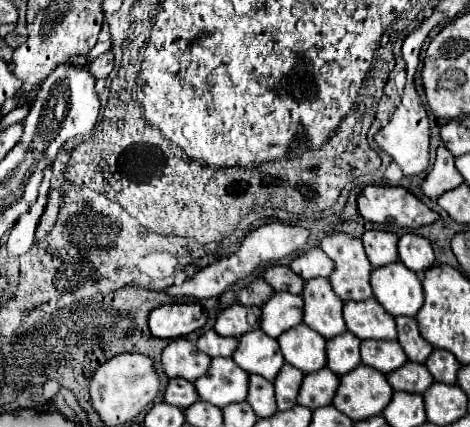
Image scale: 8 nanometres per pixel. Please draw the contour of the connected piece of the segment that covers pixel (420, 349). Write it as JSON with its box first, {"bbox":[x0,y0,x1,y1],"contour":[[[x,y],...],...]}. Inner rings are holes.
{"bbox":[396,317,432,363],"contour":[[[396,317],[396,331],[398,343],[402,345],[406,357],[414,363],[424,363],[432,353],[432,345],[422,339],[418,331],[418,323],[412,317]]]}

